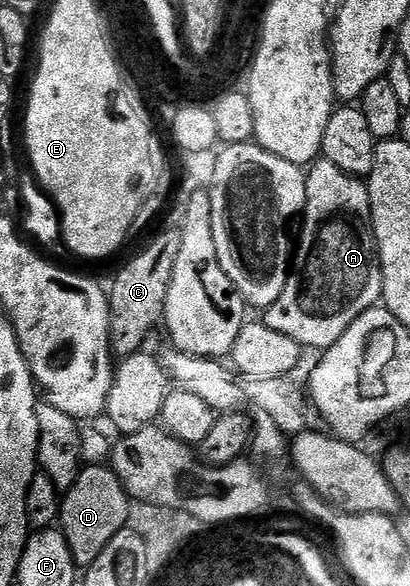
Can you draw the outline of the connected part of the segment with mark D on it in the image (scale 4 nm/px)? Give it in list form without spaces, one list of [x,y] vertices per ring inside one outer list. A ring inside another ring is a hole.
[[[86,465],[80,472],[76,483],[65,490],[62,497],[60,532],[66,536],[68,547],[78,567],[89,567],[112,543],[121,529],[127,528],[130,520],[132,498],[122,485],[122,480],[114,474],[113,468],[106,465]]]

